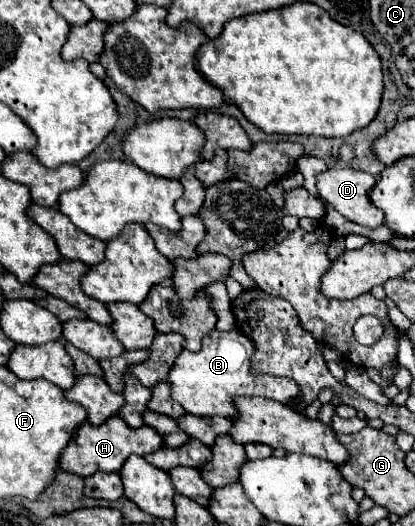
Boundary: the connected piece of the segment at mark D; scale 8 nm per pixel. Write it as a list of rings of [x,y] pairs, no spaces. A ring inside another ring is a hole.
[[[332,168],[318,176],[318,194],[346,220],[366,228],[378,228],[384,224],[384,212],[376,210],[370,200],[374,184],[376,178],[368,172]]]

